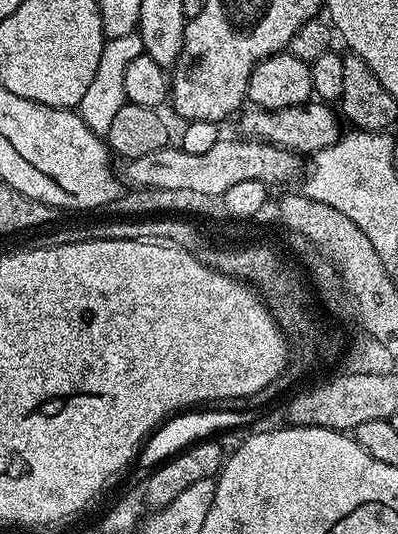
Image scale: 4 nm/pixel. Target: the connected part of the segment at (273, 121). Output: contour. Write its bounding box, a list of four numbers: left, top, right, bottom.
[238,100,341,156]

